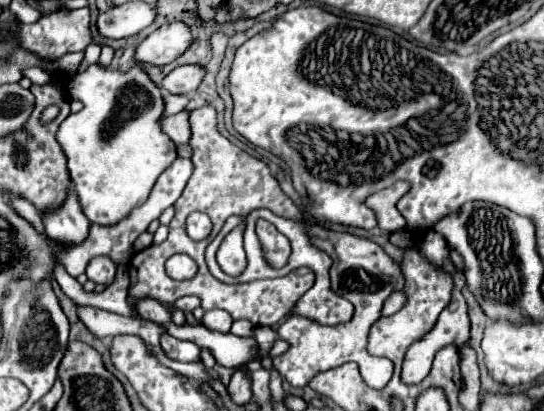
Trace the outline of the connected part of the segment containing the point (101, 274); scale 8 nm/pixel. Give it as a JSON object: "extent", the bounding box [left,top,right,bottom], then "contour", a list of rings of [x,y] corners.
{"extent":[85,255,117,285],"contour":[[[101,255],[101,257],[95,257],[93,261],[89,261],[85,275],[95,283],[109,285],[115,277],[115,271],[117,271],[115,261],[111,261],[111,257],[107,257],[107,255]]]}

